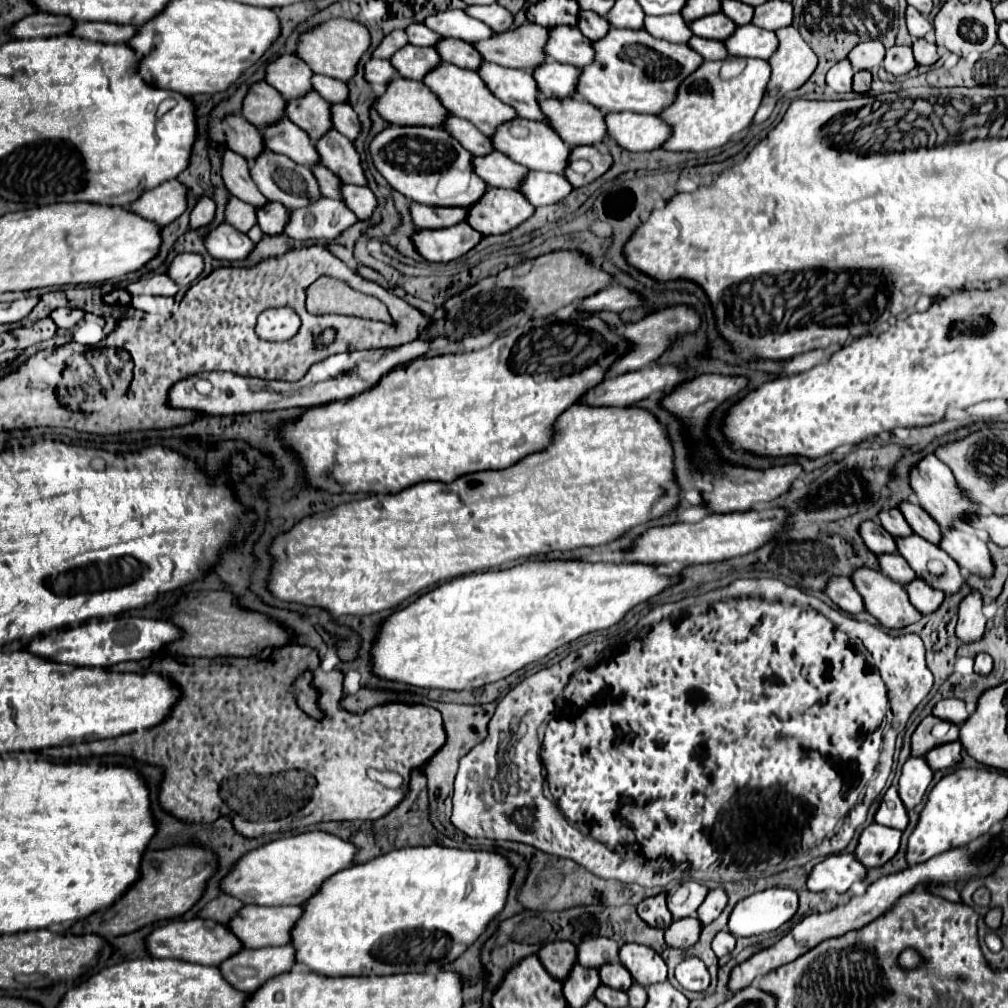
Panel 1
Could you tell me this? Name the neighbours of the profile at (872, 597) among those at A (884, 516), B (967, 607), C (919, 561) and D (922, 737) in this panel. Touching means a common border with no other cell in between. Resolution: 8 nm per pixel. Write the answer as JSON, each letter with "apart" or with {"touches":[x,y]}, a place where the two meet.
{"A":"apart","B":"apart","C":"apart","D":"apart"}

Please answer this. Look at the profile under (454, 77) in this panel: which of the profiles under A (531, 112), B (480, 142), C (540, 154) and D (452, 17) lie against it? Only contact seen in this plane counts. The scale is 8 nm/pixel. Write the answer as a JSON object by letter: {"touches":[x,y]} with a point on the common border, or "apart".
{"A":{"touches":[494,95]},"B":{"touches":[469,123]},"C":{"touches":[501,124]},"D":"apart"}

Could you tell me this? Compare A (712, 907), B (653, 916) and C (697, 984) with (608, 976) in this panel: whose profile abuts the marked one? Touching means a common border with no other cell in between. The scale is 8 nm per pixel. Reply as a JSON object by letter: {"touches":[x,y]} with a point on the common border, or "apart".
{"A":"apart","B":"apart","C":"apart"}

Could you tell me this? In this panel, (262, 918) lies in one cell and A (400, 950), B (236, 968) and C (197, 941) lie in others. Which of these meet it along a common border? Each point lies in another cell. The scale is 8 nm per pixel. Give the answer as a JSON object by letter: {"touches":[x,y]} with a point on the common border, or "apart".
{"A":{"touches":[293,924]},"B":{"touches":[265,946]},"C":{"touches":[234,934]}}

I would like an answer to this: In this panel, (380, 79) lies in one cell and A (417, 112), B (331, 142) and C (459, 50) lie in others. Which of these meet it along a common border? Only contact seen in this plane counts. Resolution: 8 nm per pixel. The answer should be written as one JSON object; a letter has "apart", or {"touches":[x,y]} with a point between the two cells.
{"A":{"touches":[386,85]},"B":"apart","C":"apart"}

